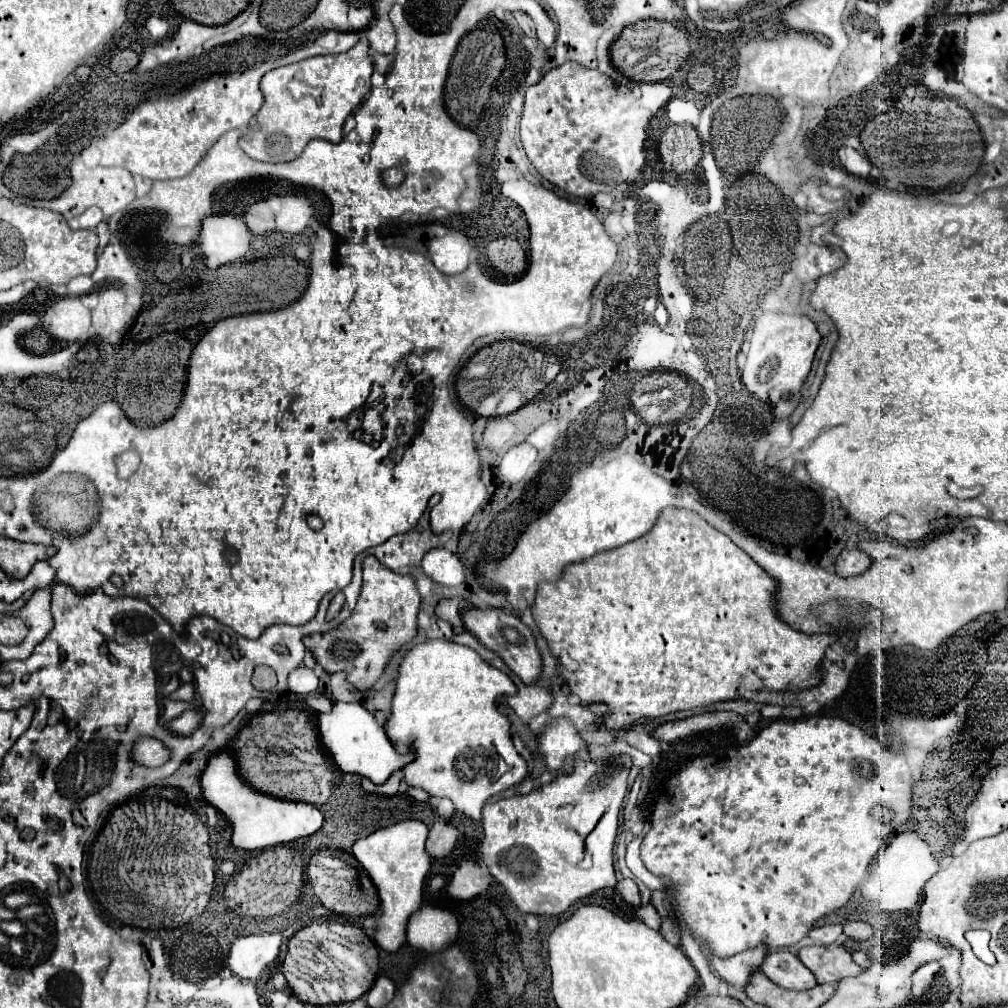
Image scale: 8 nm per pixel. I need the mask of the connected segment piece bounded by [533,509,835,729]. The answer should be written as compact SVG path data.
M665 509L651 533L635 539L627 545L621 545L619 549L603 551L595 557L589 557L587 561L579 561L567 569L567 573L553 583L543 583L537 589L537 597L533 603L533 619L539 625L543 637L547 639L551 649L565 649L571 659L579 663L577 671L567 673L565 681L569 683L571 693L579 695L585 703L605 703L609 705L609 713L605 717L605 725L611 729L627 727L633 721L639 721L643 717L663 717L673 711L681 709L695 709L701 705L709 705L713 701L727 701L733 699L733 689L743 693L743 689L769 689L769 691L785 691L785 689L797 689L797 687L813 687L819 681L819 663L825 655L825 647L831 645L835 639L831 635L805 635L801 631L793 631L789 625L779 621L779 617L773 611L773 591L775 581L755 563L751 557L741 551L727 535L719 533L711 525L707 525L697 513L687 509Z

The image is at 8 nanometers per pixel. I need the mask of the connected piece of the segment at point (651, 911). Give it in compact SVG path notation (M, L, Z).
M651 903L645 905L645 907L639 907L639 909L637 909L637 917L639 917L641 921L645 921L651 929L659 929L661 923L663 923L659 911L657 911L655 905L651 905Z

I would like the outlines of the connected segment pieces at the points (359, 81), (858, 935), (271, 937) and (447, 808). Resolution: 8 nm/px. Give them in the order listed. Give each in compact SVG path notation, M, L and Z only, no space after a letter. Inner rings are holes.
M361 39L355 47L351 47L345 53L339 55L317 55L303 59L299 63L291 63L285 67L277 67L263 75L261 79L261 91L265 95L265 103L251 121L247 133L239 139L241 149L251 155L257 161L267 163L285 163L297 159L305 145L313 139L325 139L331 143L341 141L341 129L345 119L353 113L353 109L367 97L371 89L371 73L373 73L373 61L369 55L369 43L367 39Z
M849 921L843 925L843 933L849 937L849 939L855 939L855 941L865 941L871 937L871 925L869 923L863 923L863 921Z
M259 933L259 935L239 937L231 945L227 965L231 967L233 975L243 977L243 967L247 967L249 971L255 971L257 967L263 965L261 957L269 957L269 959L265 959L265 965L273 963L277 959L277 955L279 955L281 943L283 943L281 933ZM251 957L257 957L257 959L251 959Z
M437 799L435 801L435 811L437 811L439 817L449 819L453 815L453 803L449 799Z

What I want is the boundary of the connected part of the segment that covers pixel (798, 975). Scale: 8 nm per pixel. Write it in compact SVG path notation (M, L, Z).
M791 951L767 953L761 963L761 971L781 989L807 991L817 985L815 975L811 975L811 971Z

